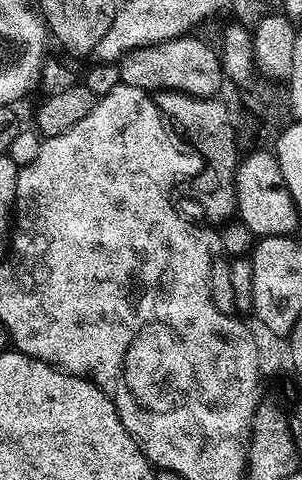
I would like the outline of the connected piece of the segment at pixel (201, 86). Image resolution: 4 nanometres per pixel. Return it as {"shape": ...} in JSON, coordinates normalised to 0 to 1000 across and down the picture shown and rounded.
{"shape":[[[639,79],[550,81],[543,90],[464,98],[421,110],[394,127],[404,175],[497,194],[603,190],[623,198],[715,200],[732,181],[732,165],[738,167],[728,113],[709,100],[702,106],[672,83]]]}

